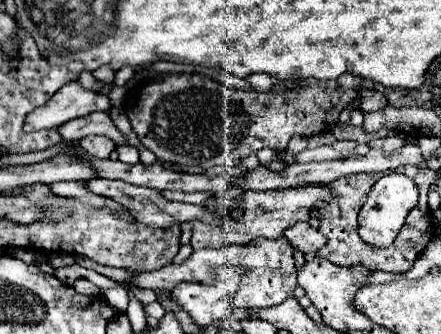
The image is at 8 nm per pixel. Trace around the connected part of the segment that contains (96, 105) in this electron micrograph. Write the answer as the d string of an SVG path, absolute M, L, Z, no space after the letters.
M70 81L64 87L60 87L48 103L28 113L24 131L58 127L70 119L84 117L92 111L108 111L110 107L112 103L104 93L88 91L80 85L80 81Z

